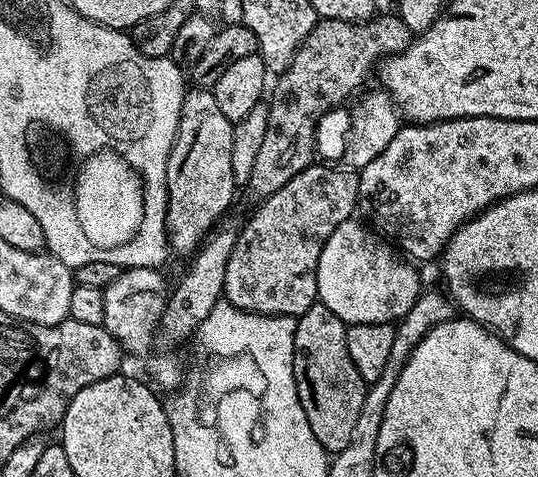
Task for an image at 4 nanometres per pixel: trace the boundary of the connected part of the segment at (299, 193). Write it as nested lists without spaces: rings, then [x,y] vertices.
[[[335,165],[335,167],[314,166],[306,166],[300,173],[296,173],[296,177],[292,177],[292,181],[288,181],[288,185],[276,189],[276,193],[272,193],[268,198],[261,200],[255,206],[258,208],[255,209],[254,216],[246,224],[241,224],[238,232],[238,240],[232,249],[232,257],[228,257],[228,270],[224,272],[224,289],[222,290],[225,302],[230,303],[233,307],[238,307],[241,311],[251,311],[257,315],[292,315],[297,317],[303,315],[318,299],[320,253],[324,249],[324,241],[328,241],[328,237],[332,237],[336,225],[340,225],[345,219],[351,218],[355,214],[358,206],[358,171],[354,169],[343,169],[338,165]]]

